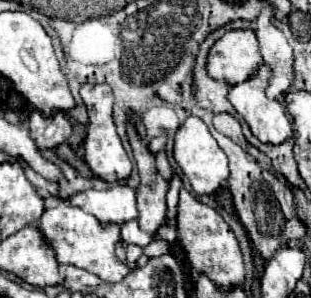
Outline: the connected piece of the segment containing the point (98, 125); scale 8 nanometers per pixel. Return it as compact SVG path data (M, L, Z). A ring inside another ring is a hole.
M84 84L80 88L80 98L84 100L86 108L88 108L88 130L86 130L86 140L84 140L84 160L88 164L88 168L104 182L114 184L120 180L126 180L132 172L132 162L116 134L116 126L112 120L112 104L114 104L114 96L112 96L112 88L108 84Z

